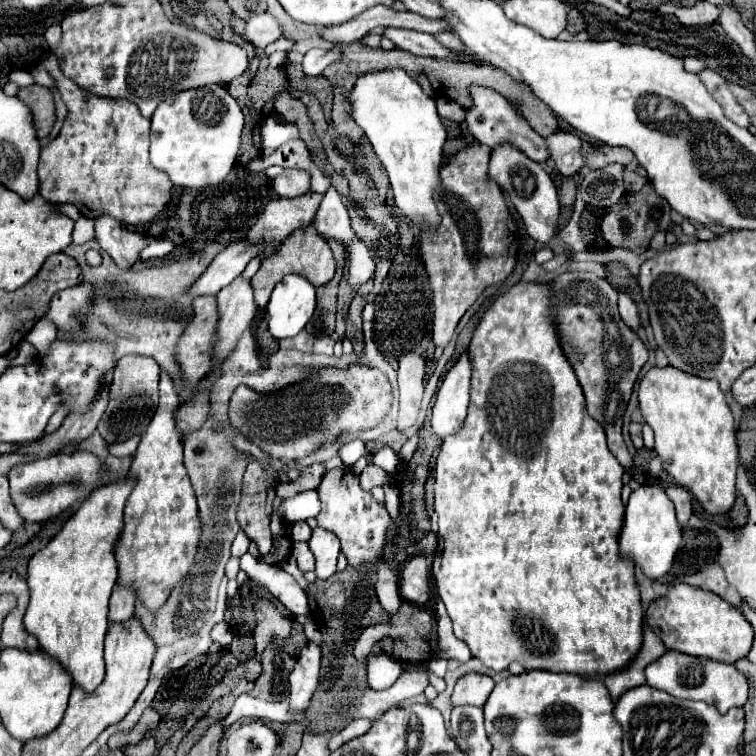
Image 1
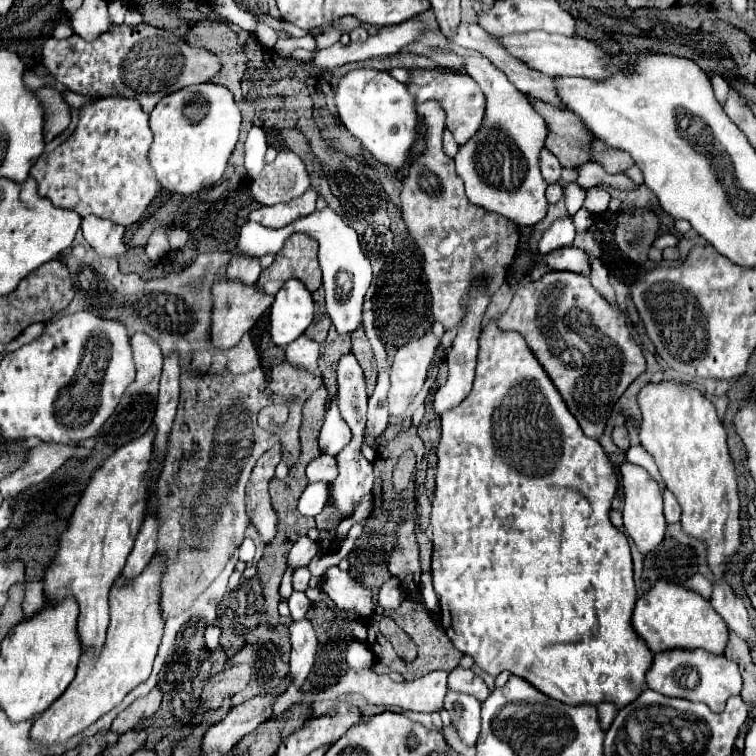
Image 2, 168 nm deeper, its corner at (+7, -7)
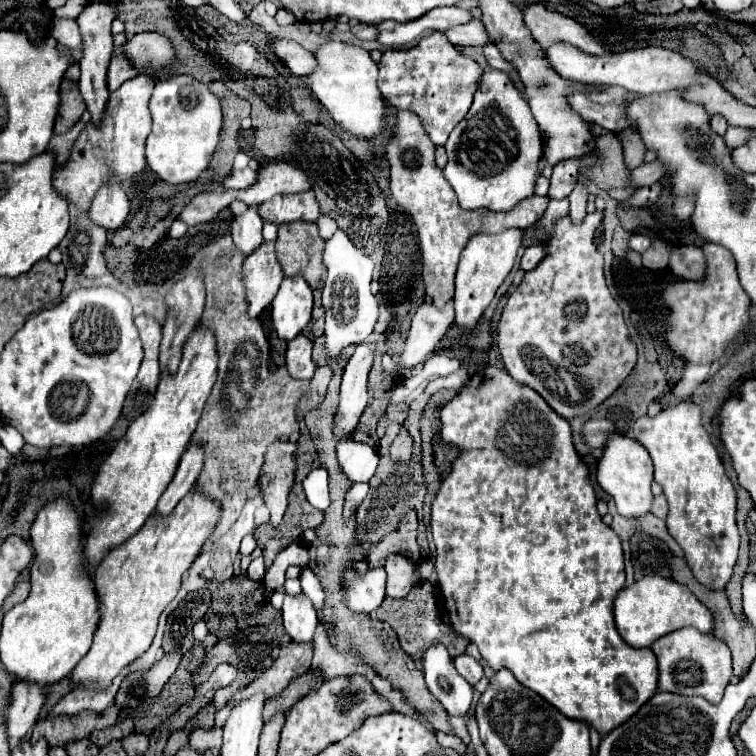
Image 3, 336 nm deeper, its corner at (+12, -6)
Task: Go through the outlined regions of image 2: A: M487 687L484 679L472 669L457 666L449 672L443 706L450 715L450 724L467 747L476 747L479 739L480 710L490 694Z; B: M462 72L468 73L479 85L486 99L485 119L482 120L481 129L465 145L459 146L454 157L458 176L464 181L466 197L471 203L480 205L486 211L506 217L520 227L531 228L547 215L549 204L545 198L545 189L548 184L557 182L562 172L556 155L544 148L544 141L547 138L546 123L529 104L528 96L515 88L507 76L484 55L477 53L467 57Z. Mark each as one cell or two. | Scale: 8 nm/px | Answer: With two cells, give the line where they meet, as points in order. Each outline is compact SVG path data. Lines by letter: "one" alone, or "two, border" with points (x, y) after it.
A: two, border (448, 690), (471, 694), (482, 703)
B: two, border (543, 148), (539, 151), (537, 161), (539, 172), (547, 184)

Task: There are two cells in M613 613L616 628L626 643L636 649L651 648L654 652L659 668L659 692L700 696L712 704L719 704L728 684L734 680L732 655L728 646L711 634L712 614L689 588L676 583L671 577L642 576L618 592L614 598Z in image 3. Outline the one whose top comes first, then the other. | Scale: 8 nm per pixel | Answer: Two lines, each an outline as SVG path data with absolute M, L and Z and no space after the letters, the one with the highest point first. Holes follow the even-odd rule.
M648 575L635 579L631 586L620 590L616 598L614 598L613 613L620 637L636 649L649 649L654 641L680 628L692 627L699 632L711 633L713 627L713 617L708 608L705 608L704 604L697 600L697 597L692 594L689 588L676 583L671 577L664 578L662 576Z
M684 627L660 637L651 644L659 668L659 692L700 696L712 704L719 704L728 684L734 680L730 650L711 633Z

